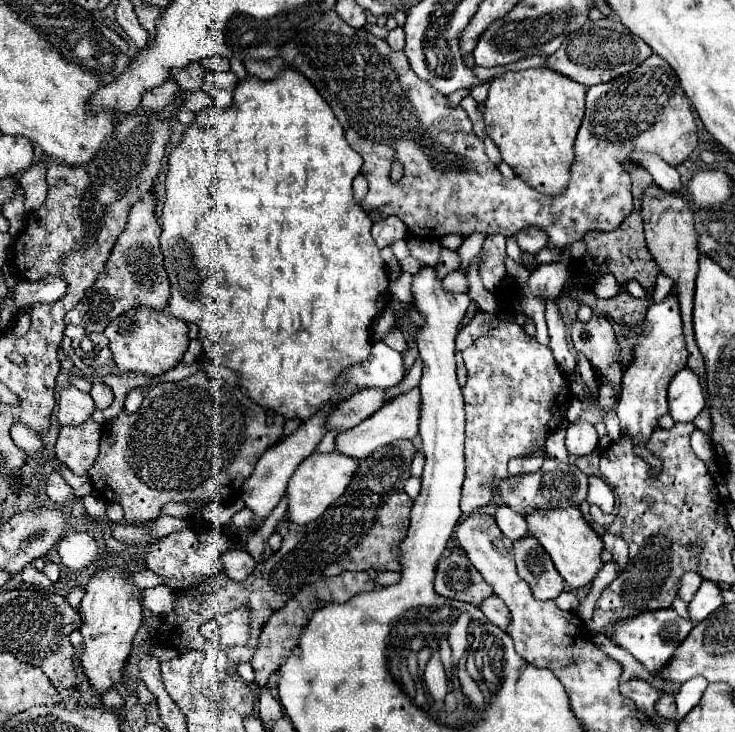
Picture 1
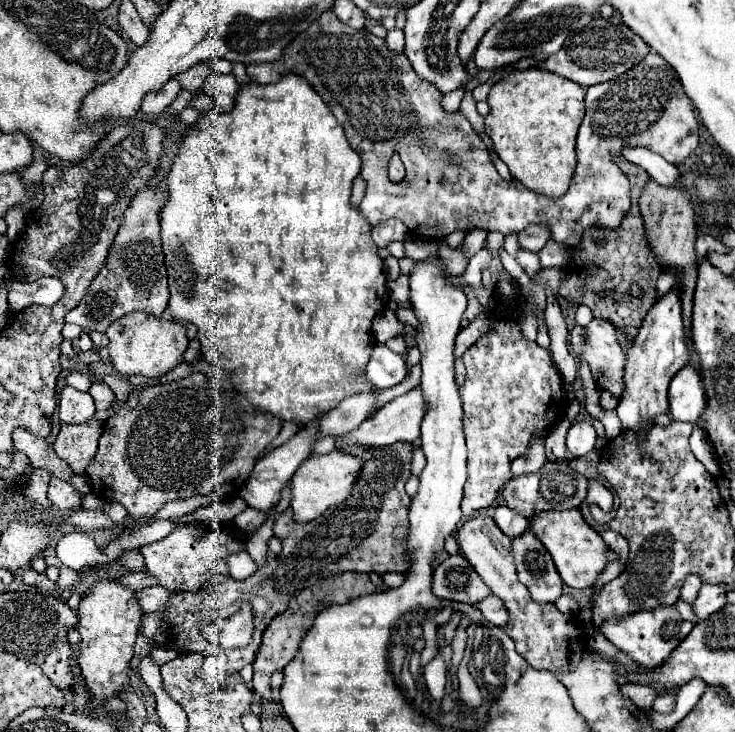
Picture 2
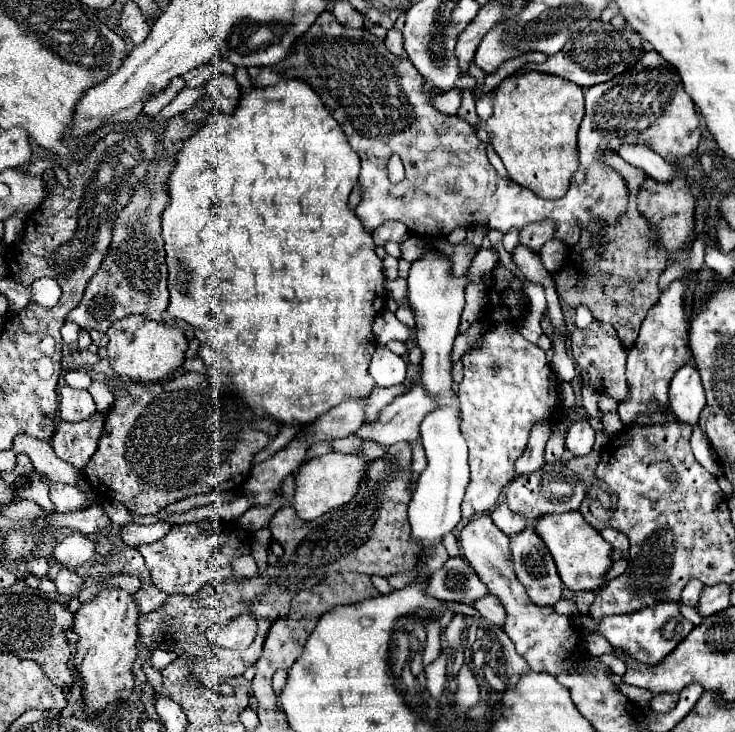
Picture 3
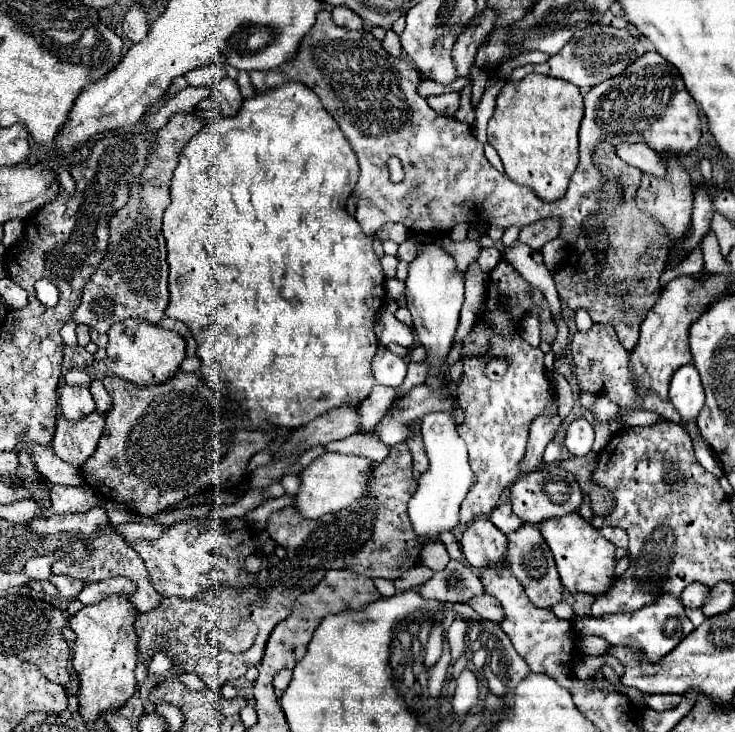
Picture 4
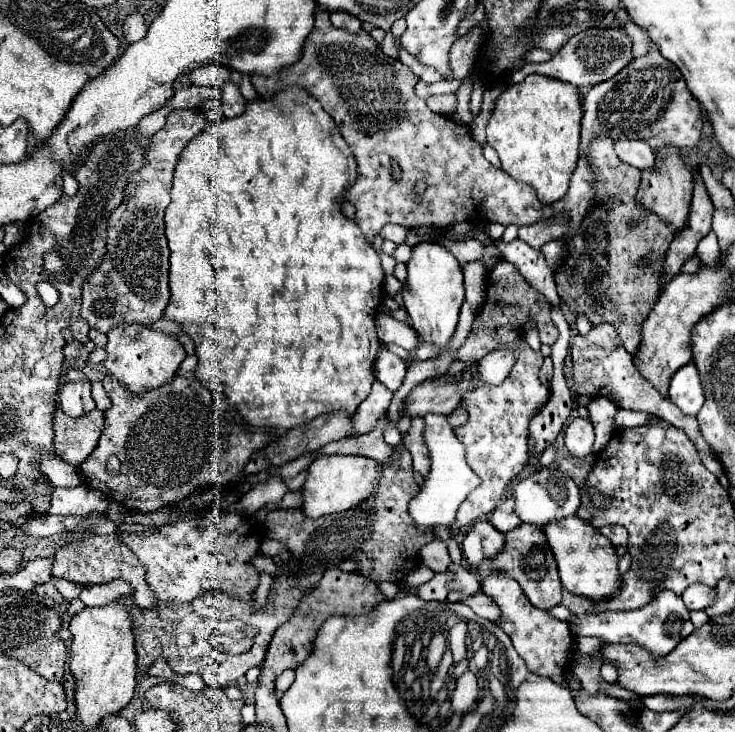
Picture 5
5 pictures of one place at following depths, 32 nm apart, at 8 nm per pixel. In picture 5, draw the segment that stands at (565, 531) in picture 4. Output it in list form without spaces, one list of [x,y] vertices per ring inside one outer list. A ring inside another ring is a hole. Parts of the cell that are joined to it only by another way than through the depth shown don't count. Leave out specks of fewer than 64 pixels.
[[[578,516],[552,520],[550,524],[544,524],[542,530],[554,552],[562,586],[570,594],[582,594],[592,600],[602,600],[616,592],[616,586],[620,586],[622,578],[618,574],[616,548],[610,544],[608,538],[604,538],[596,528],[592,528]]]

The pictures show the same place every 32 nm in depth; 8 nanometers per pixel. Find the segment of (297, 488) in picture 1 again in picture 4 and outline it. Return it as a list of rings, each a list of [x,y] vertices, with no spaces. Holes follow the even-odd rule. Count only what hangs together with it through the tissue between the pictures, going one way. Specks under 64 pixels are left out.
[[[326,452],[324,456],[318,456],[300,472],[300,488],[294,496],[294,506],[300,512],[302,518],[314,520],[328,512],[338,512],[346,506],[350,506],[358,496],[366,492],[370,472],[372,472],[372,460],[362,456],[346,456],[336,452]]]

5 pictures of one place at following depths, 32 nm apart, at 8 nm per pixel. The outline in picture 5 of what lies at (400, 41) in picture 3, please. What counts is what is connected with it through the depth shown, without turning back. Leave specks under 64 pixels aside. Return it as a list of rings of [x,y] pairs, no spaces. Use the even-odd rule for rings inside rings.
[[[388,32],[386,38],[384,38],[382,44],[380,44],[380,46],[384,48],[384,54],[386,54],[386,56],[398,58],[398,52],[400,52],[400,50],[398,50],[398,44],[396,44],[396,42],[398,42],[398,38],[396,38],[392,32]]]

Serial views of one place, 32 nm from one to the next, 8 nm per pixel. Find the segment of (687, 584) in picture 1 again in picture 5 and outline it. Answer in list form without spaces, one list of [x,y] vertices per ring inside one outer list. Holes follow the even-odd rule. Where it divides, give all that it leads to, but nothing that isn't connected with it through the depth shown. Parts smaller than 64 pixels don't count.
[[[692,584],[684,590],[682,600],[688,610],[704,610],[708,604],[712,604],[712,588],[704,584]]]

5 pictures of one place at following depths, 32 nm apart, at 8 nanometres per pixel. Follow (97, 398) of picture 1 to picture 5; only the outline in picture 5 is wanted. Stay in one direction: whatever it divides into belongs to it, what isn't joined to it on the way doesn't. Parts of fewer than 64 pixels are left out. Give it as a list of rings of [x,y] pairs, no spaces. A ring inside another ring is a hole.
[[[98,380],[92,382],[92,398],[94,398],[96,408],[98,408],[100,412],[106,412],[106,410],[112,406],[112,402],[110,402],[110,398],[108,398],[102,382],[98,382]]]

